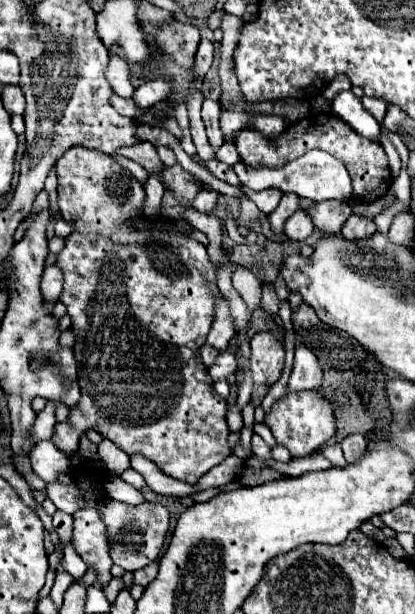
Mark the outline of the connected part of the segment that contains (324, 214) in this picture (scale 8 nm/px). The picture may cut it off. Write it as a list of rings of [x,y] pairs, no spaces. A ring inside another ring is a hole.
[[[323,201],[313,203],[305,213],[321,233],[341,235],[341,225],[351,217],[351,205],[345,201]]]

